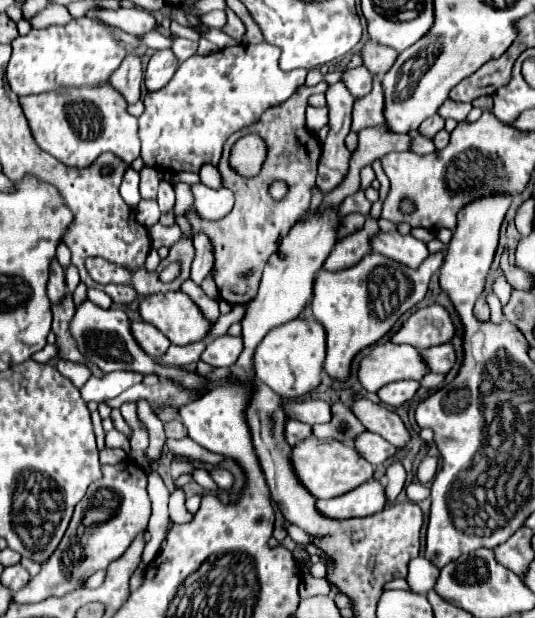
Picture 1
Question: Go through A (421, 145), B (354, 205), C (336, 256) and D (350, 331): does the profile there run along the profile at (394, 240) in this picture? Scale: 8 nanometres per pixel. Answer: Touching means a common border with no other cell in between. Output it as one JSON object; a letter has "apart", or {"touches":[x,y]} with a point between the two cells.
{"A":"apart","B":"apart","C":{"touches":[371,238]},"D":{"touches":[399,262]}}

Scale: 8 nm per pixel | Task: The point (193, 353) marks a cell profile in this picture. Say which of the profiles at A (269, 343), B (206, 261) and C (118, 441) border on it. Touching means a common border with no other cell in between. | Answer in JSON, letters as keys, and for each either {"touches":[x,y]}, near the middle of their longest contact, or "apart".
{"A":"apart","B":"apart","C":"apart"}

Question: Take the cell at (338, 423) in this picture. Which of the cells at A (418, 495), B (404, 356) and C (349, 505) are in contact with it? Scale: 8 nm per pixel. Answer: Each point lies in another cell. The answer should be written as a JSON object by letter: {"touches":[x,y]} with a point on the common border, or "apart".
{"A":"apart","B":"apart","C":"apart"}

